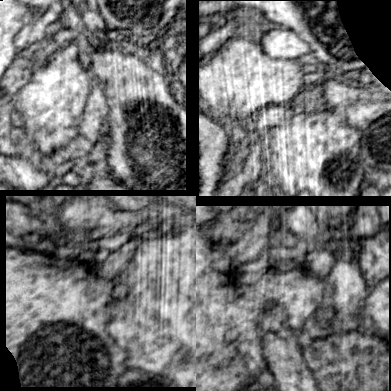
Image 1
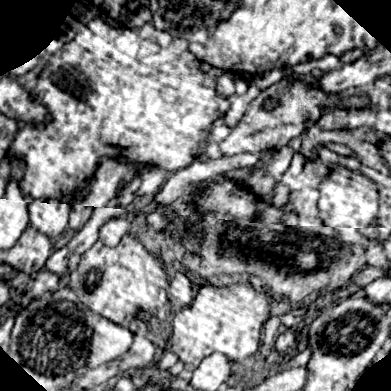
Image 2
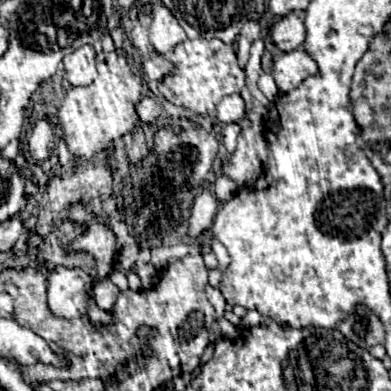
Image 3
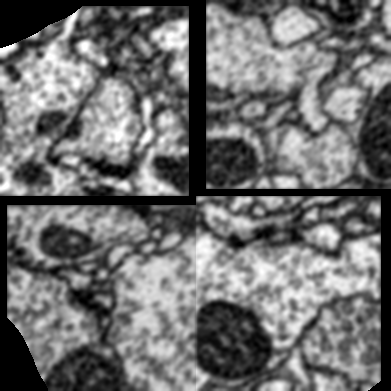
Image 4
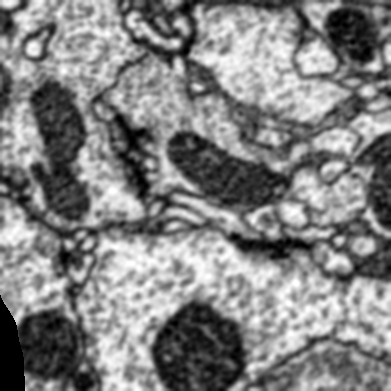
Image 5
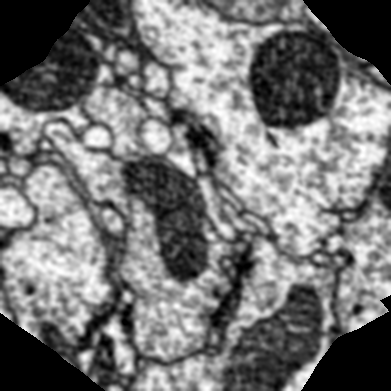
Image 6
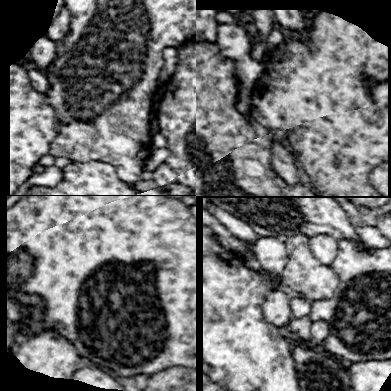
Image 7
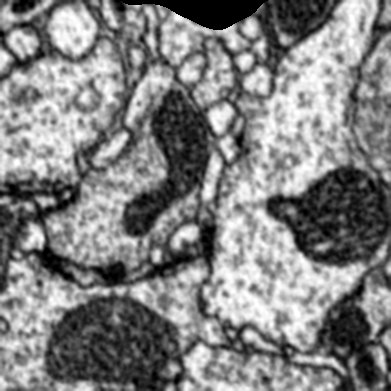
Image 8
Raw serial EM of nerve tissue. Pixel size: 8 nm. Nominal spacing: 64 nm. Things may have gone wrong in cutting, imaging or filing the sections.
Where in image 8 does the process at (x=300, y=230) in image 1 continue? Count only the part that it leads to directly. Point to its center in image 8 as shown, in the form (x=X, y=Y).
(x=220, y=118)

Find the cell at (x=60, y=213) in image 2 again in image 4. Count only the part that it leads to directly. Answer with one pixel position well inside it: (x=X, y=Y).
(x=325, y=237)

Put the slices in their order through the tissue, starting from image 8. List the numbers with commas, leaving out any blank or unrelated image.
8, 7, 6, 5, 4, 3, 2, 1

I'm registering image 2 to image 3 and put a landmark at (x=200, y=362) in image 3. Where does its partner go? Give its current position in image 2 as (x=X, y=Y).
(x=290, y=73)

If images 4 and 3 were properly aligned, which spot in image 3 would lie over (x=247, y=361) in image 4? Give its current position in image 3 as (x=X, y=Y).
(x=370, y=208)

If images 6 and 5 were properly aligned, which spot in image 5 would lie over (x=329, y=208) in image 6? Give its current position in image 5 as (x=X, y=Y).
(x=85, y=281)

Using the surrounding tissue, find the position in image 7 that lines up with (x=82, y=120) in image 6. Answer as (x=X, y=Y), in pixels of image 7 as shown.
(x=339, y=263)

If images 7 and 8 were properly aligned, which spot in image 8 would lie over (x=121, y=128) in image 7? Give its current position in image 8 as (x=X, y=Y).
(x=168, y=297)

